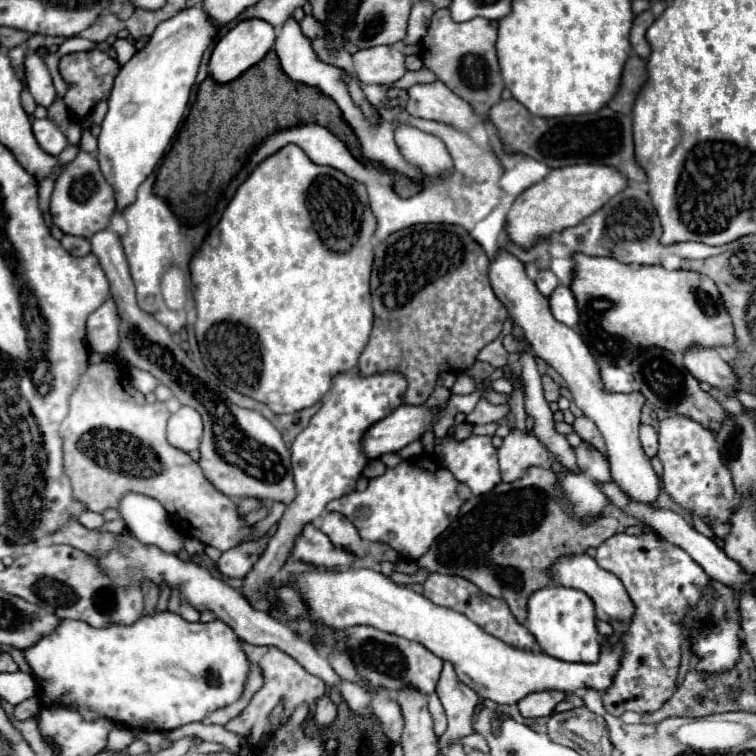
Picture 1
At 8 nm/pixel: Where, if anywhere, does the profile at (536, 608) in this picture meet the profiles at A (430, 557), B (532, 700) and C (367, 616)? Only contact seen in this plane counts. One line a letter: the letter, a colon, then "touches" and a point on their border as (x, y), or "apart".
A: touches (528, 599)
B: apart
C: touches (567, 660)

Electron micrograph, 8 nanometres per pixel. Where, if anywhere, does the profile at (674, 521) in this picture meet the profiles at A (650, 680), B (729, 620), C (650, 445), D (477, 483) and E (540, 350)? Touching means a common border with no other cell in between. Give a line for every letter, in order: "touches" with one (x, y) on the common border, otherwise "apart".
A: touches (682, 550)
B: touches (725, 583)
C: apart
D: apart
E: touches (629, 494)

